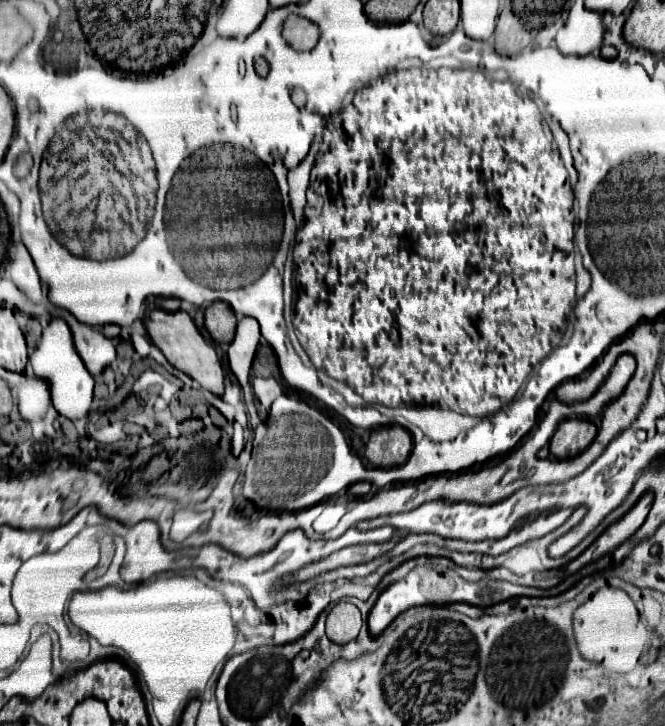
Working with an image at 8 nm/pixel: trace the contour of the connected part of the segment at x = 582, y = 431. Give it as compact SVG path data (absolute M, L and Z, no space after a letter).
M568 418L558 424L552 440L550 440L550 452L560 458L572 458L578 452L586 450L590 442L596 436L596 426L586 418Z

